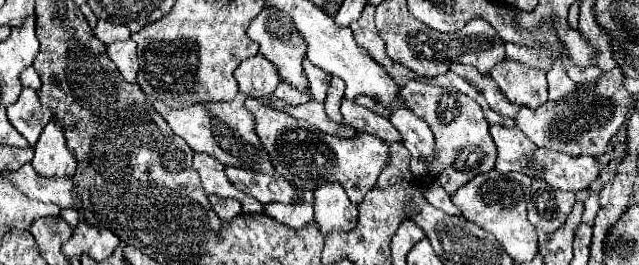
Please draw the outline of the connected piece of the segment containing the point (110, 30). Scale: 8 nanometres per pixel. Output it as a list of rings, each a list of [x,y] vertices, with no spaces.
[[[97,21],[93,33],[105,45],[111,45],[117,39],[127,39],[129,37],[129,29],[125,29],[125,25],[113,25],[109,21]]]

